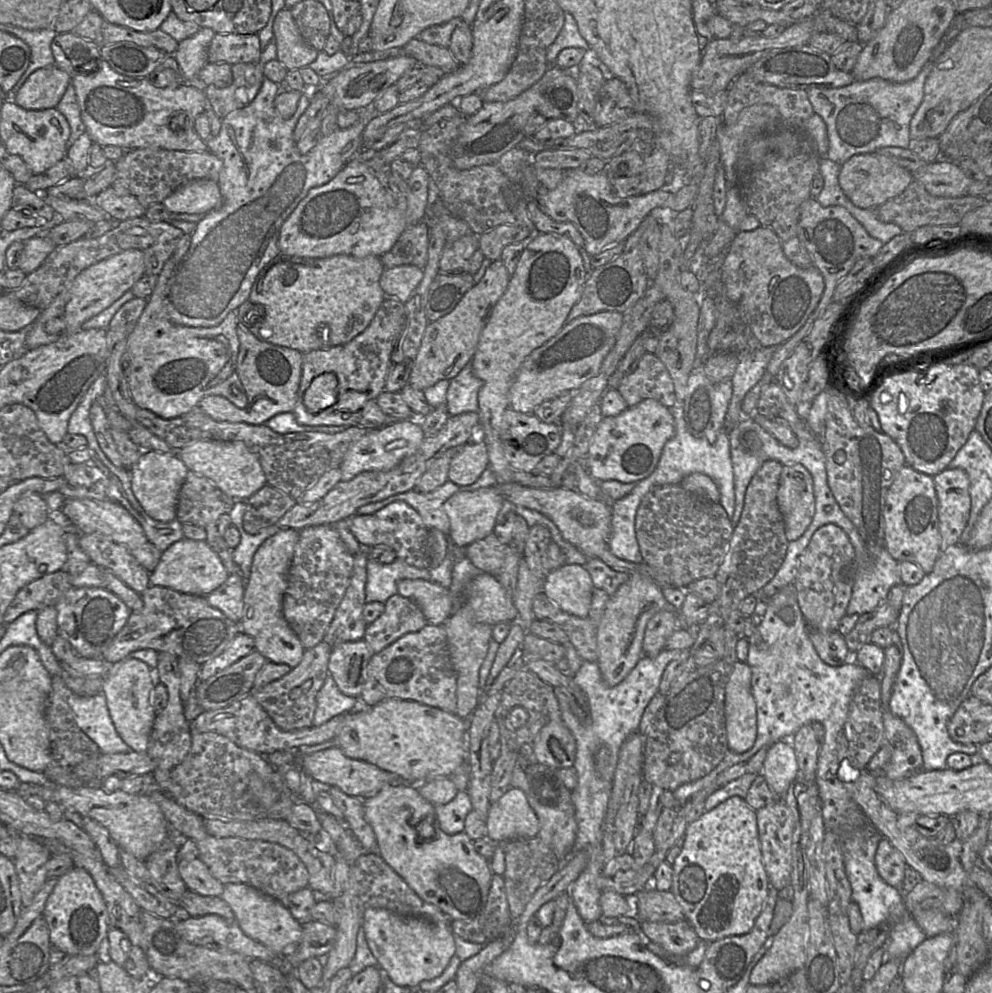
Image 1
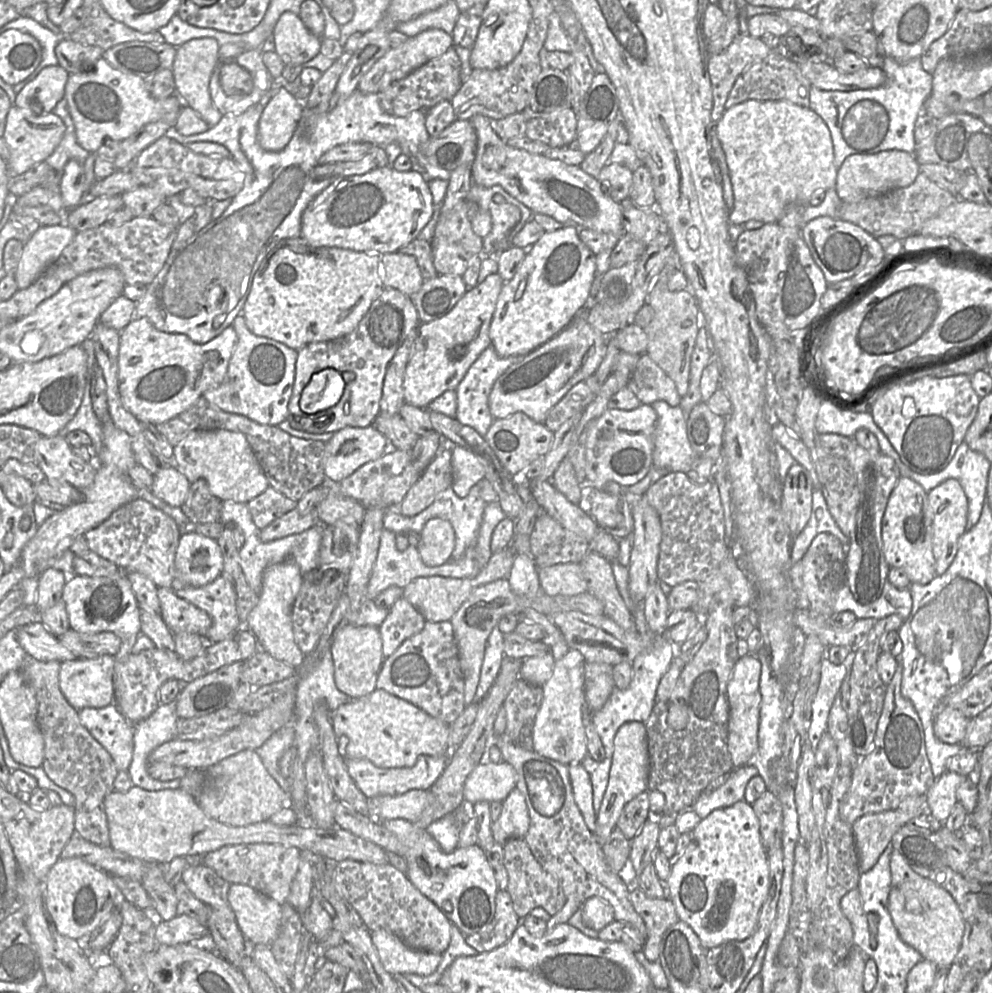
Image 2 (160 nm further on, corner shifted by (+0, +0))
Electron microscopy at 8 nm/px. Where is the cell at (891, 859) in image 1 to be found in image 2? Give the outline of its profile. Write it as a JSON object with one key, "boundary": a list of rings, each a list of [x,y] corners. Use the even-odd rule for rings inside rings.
{"boundary":[[[895,849],[890,856],[890,872],[888,910],[899,936],[917,950],[923,959],[935,963],[939,968],[949,968],[960,949],[966,923],[956,901],[947,890],[914,872],[906,859]]]}

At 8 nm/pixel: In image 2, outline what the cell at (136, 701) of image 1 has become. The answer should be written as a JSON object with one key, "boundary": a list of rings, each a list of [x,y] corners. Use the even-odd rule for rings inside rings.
{"boundary":[[[125,572],[104,577],[69,577],[62,599],[66,604],[71,629],[80,633],[113,632],[121,639],[115,660],[125,660],[131,654],[141,633],[141,621],[140,608]]]}

